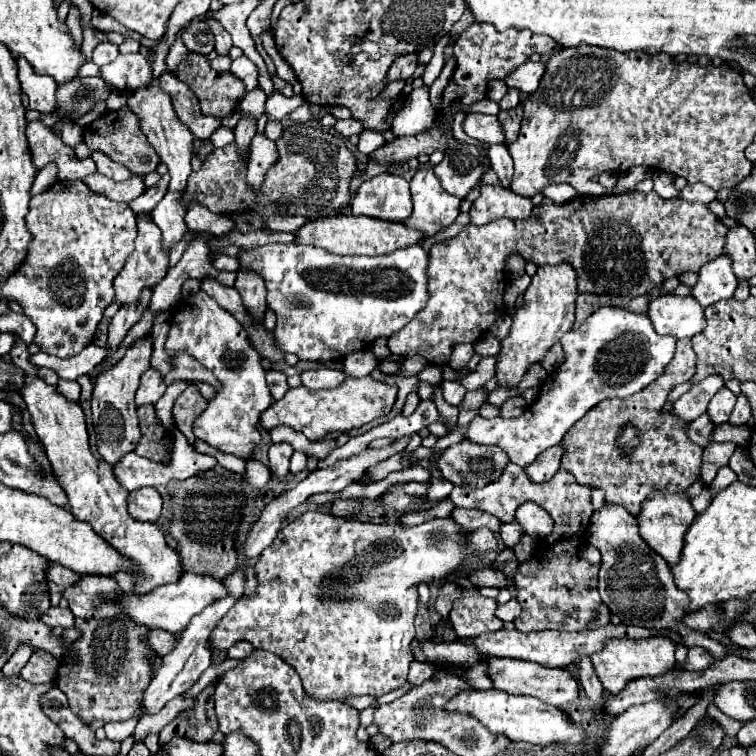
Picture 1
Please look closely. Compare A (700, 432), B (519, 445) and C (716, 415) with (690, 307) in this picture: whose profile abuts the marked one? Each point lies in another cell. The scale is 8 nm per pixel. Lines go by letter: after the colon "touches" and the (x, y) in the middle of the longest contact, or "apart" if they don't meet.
A: apart
B: touches (657, 331)
C: apart

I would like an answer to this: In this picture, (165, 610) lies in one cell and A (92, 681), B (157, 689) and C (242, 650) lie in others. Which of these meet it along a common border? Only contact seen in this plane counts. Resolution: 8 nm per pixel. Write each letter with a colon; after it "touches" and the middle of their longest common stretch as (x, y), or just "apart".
A: touches (127, 615)
B: touches (206, 607)
C: apart

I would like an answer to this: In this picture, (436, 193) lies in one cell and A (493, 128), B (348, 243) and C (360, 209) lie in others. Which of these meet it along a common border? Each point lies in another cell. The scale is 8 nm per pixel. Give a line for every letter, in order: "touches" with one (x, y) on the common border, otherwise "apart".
A: apart
B: touches (415, 229)
C: touches (411, 203)

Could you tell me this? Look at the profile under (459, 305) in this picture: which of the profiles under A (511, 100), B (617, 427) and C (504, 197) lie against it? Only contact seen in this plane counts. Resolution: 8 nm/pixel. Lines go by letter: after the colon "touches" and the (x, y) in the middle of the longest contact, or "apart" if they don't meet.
A: apart
B: apart
C: touches (492, 221)

